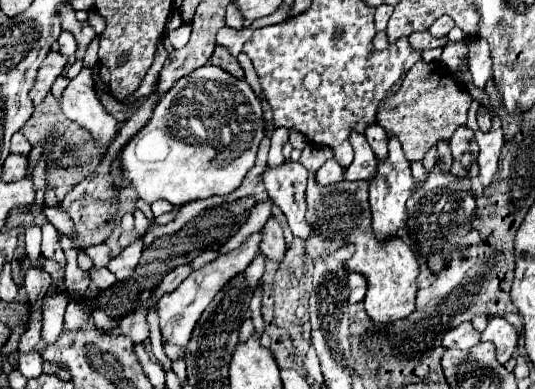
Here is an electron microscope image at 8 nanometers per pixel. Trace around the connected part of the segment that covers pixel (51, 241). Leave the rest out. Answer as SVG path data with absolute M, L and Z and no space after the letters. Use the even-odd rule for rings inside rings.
M49 222L43 224L41 254L43 254L45 258L51 258L51 260L57 260L57 262L65 264L65 254L63 254L63 248L61 248L61 244L59 244L59 232L57 232L55 226L49 224Z

